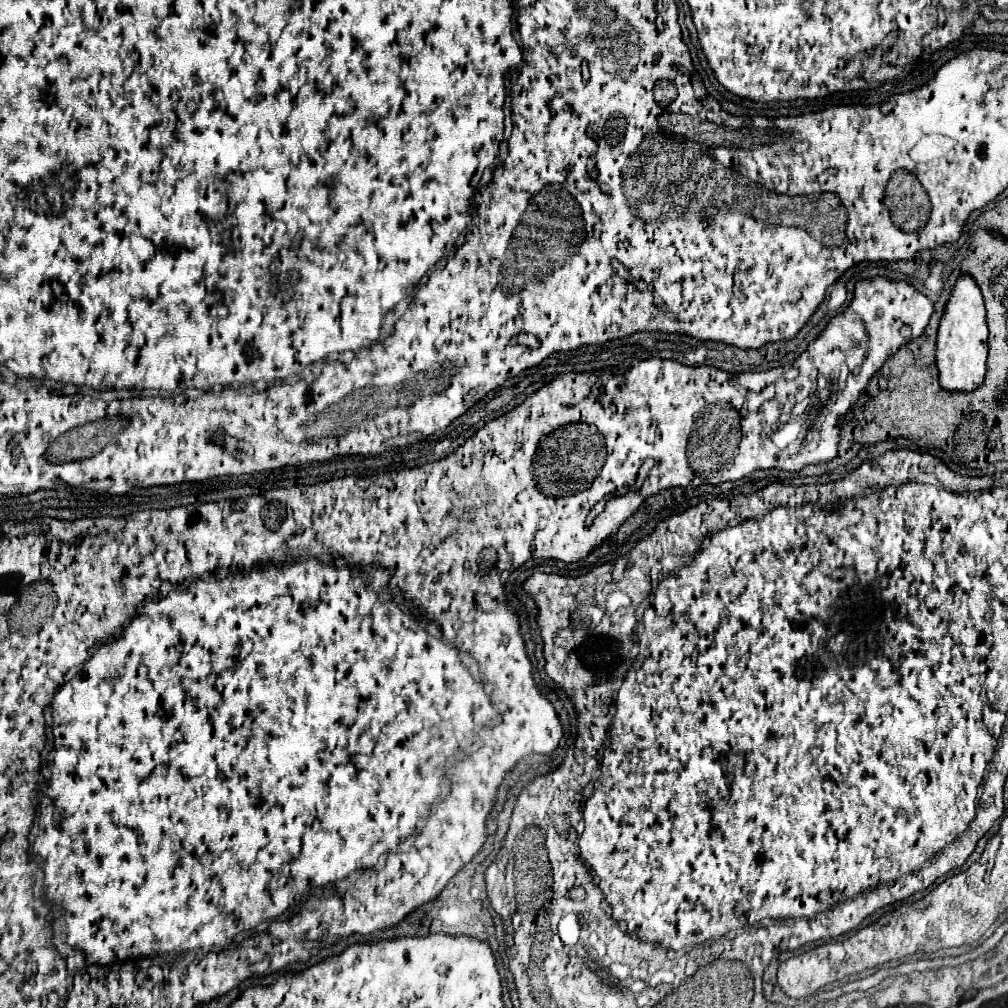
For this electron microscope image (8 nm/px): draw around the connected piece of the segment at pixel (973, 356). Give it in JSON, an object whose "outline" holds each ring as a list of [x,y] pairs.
{"outline":[[[965,274],[957,280],[953,294],[945,306],[937,334],[937,368],[939,382],[949,392],[971,392],[983,384],[987,372],[987,320],[985,304],[975,280]]]}

